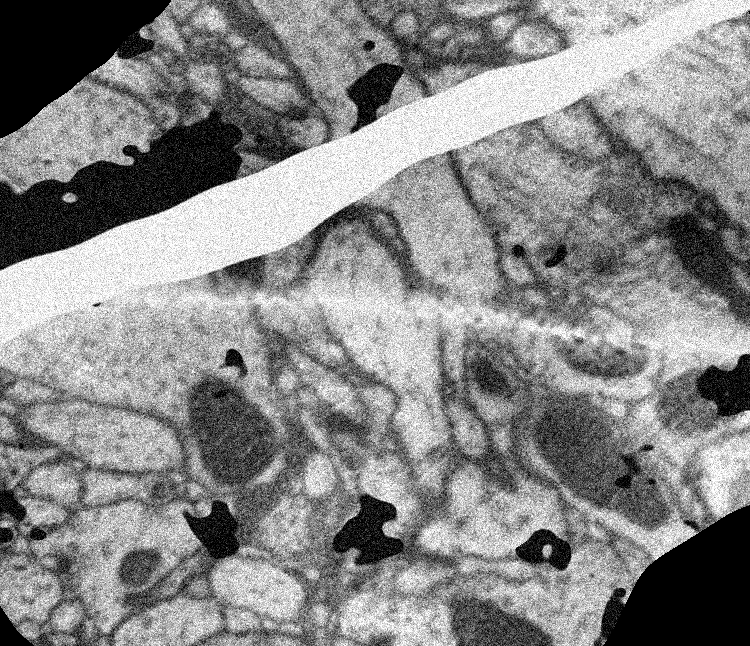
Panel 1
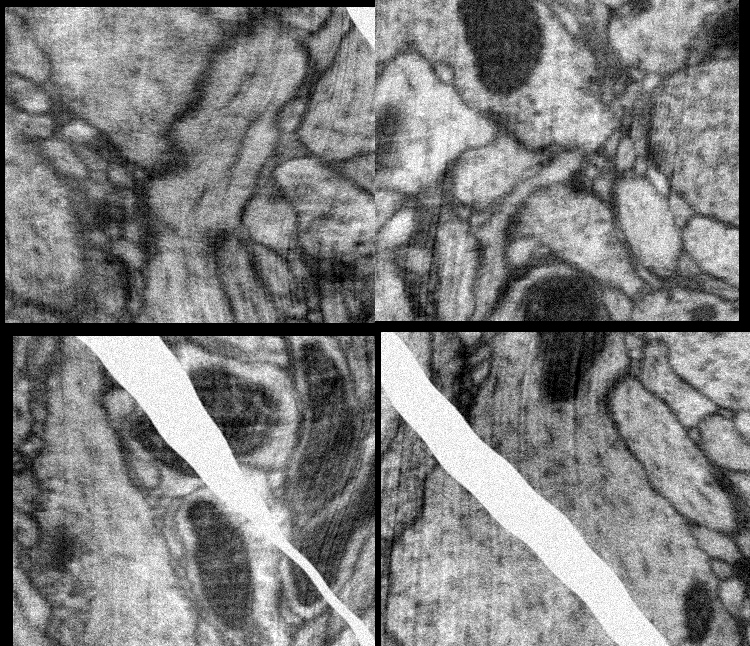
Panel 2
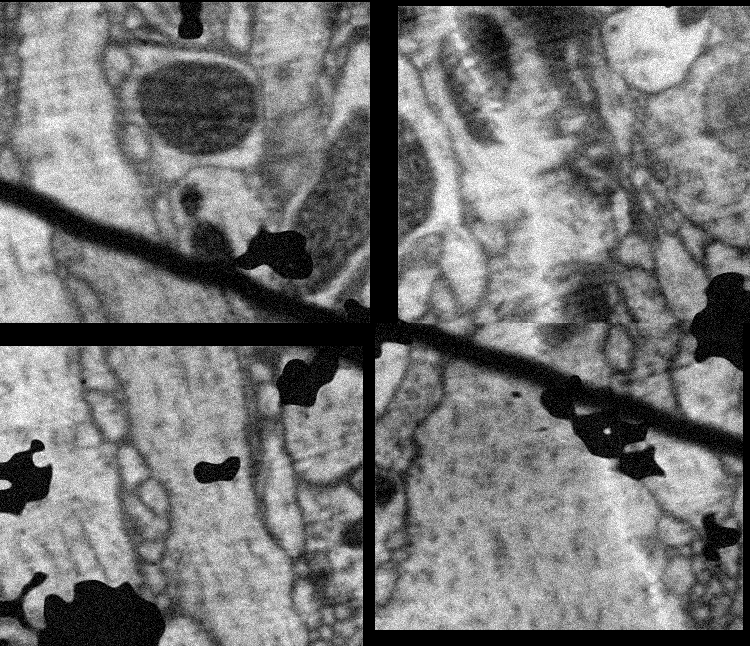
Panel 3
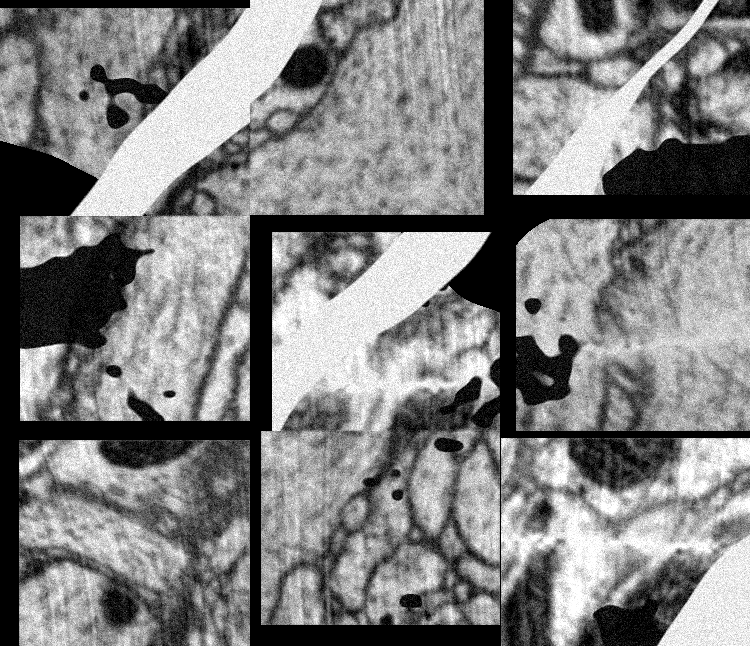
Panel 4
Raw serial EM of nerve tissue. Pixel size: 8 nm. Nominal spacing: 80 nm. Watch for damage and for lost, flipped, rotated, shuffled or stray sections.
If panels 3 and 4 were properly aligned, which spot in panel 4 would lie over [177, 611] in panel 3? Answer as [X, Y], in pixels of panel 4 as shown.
[38, 24]

